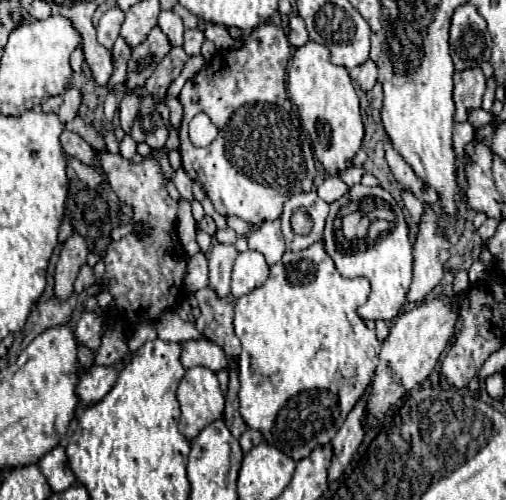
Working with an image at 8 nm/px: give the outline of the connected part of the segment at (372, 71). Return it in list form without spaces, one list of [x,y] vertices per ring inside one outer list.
[[[367,59],[365,63],[353,67],[353,69],[349,71],[349,75],[351,75],[353,81],[359,83],[359,87],[361,87],[363,91],[373,89],[373,85],[377,83],[377,67],[375,67],[375,63],[373,63],[371,59]]]

